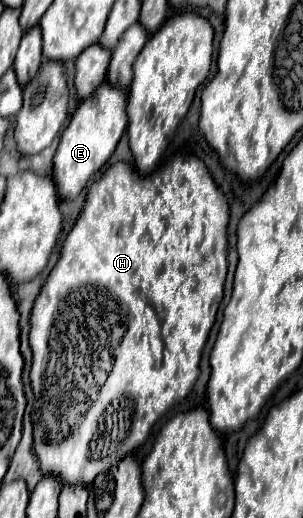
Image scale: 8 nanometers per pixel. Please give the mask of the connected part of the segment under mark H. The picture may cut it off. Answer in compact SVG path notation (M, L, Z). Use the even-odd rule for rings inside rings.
M177 154L165 164L159 172L153 172L145 178L133 174L129 164L117 162L105 170L105 174L91 186L85 208L77 218L73 230L67 234L63 242L61 256L51 270L49 278L45 280L29 324L29 344L33 350L33 366L31 366L31 386L35 394L33 404L33 452L39 460L43 474L53 474L63 480L63 484L91 484L95 476L111 466L115 466L123 456L129 456L137 446L145 442L151 434L153 424L167 412L169 406L185 400L191 392L197 376L199 376L199 360L209 336L209 330L215 322L217 308L223 300L225 290L225 276L227 276L227 222L229 222L229 206L227 198L211 178L207 166L191 154ZM55 402L57 410L61 412L61 424L55 424Z

